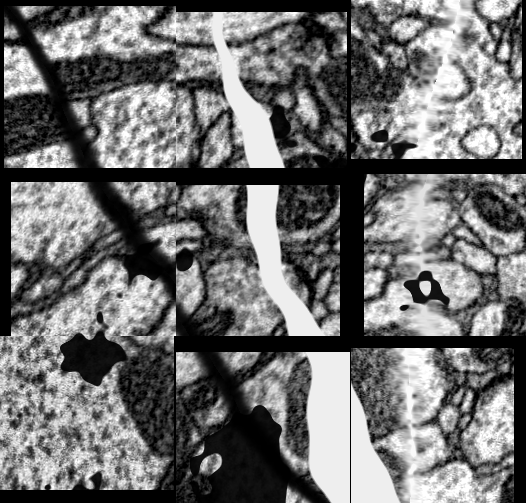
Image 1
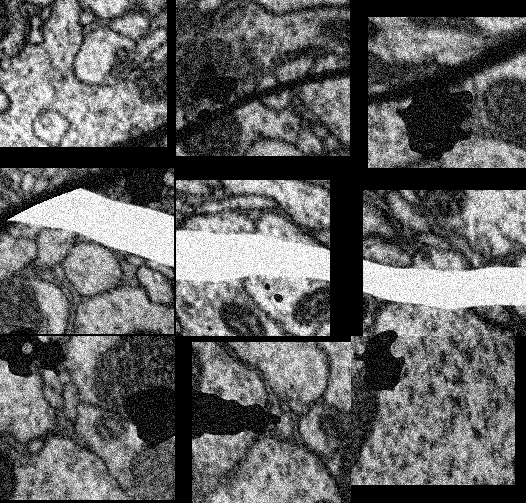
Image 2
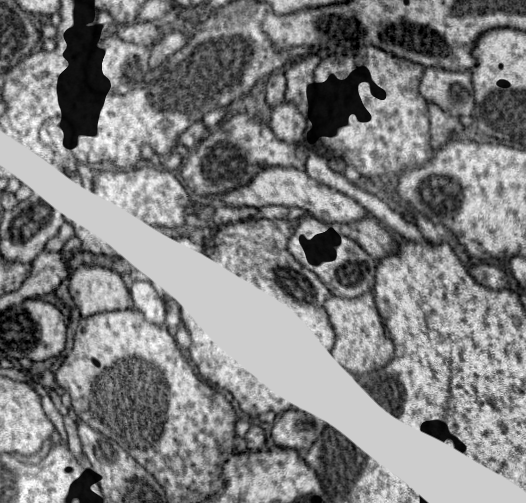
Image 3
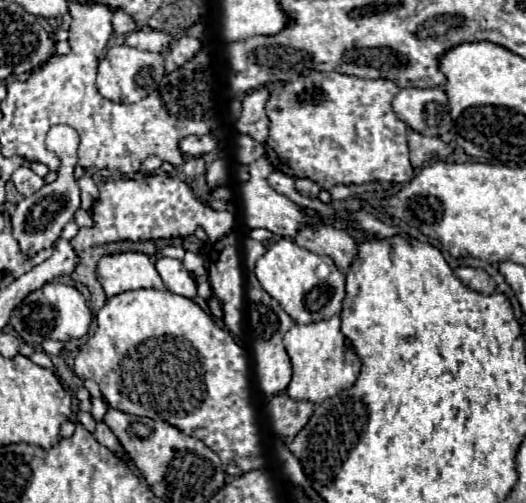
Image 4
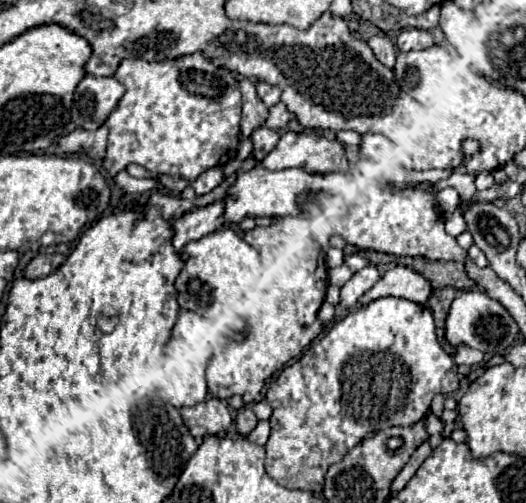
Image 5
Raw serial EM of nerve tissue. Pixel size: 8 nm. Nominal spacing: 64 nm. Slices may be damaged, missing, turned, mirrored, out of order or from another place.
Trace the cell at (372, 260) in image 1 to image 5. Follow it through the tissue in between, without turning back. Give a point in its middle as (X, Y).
(339, 277)

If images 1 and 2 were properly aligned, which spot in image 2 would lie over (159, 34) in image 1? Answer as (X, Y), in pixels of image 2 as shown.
(378, 36)

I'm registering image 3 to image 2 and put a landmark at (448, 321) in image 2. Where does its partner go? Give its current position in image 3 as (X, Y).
(446, 290)

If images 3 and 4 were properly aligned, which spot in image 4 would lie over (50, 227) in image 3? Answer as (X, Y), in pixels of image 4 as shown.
(72, 211)

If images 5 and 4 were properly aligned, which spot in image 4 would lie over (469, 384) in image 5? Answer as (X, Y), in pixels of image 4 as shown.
(60, 374)

